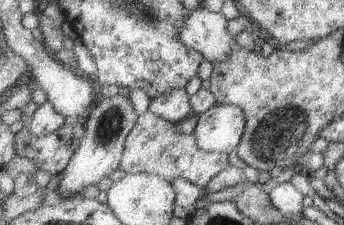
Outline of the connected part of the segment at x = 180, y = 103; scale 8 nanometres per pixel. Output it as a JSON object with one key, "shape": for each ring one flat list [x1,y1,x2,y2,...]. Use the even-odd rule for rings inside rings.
{"shape":[[174,89,156,97,150,105,150,112,175,124,195,114,185,89]]}

